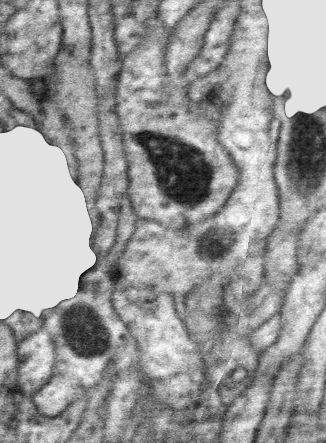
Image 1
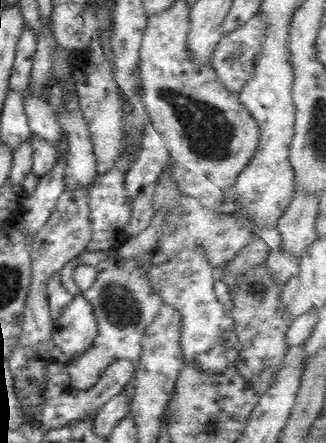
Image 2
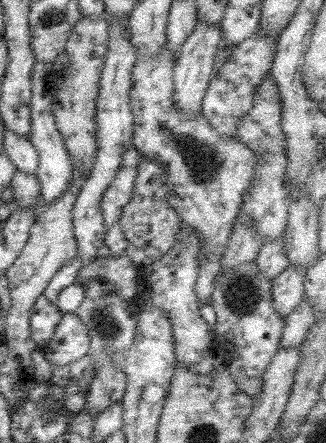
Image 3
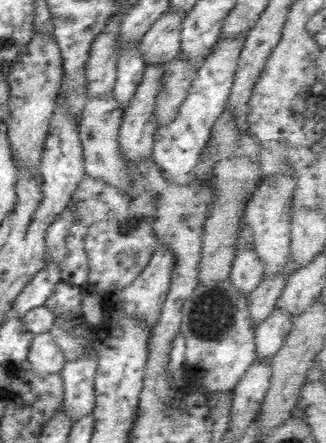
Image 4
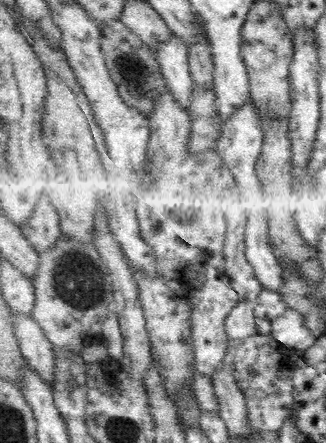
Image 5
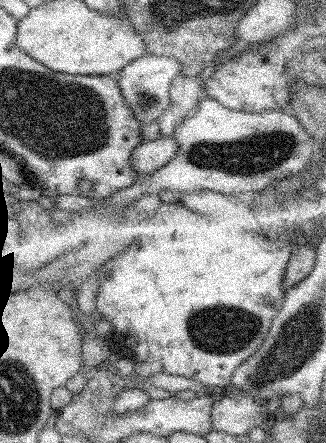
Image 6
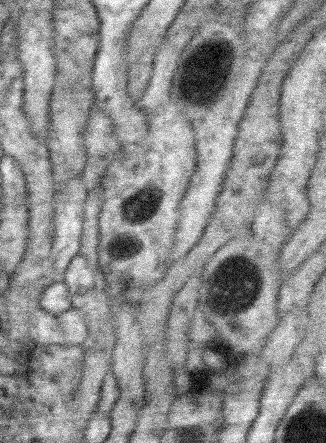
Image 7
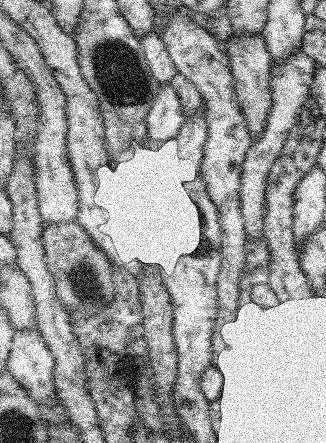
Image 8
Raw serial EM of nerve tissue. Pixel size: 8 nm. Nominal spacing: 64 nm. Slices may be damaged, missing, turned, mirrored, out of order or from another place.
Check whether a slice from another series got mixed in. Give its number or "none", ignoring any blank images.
6

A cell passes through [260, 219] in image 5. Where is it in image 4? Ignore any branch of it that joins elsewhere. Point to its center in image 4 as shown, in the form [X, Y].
[36, 294]

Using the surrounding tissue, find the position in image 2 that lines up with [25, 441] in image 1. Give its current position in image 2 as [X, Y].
[57, 412]

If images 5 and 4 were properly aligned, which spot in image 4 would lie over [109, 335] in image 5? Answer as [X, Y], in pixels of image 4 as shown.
[184, 366]

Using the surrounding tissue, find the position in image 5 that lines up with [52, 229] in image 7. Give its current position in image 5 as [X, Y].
[272, 235]

